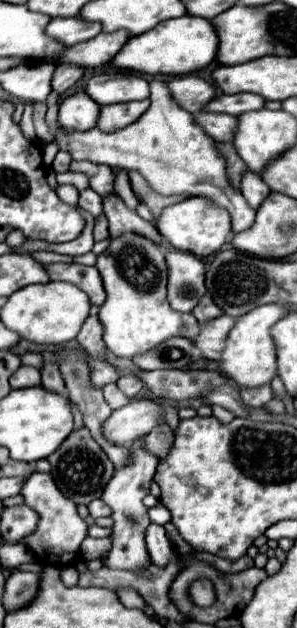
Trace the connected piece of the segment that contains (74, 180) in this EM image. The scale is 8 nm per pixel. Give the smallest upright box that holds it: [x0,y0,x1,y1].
[56,170,90,192]

